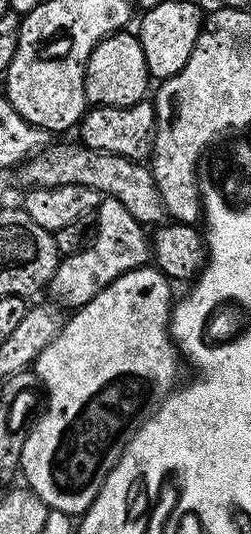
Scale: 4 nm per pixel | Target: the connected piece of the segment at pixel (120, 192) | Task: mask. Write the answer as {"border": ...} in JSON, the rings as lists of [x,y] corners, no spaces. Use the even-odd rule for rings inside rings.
{"border":[[[80,143],[57,144],[38,152],[20,165],[21,180],[25,186],[50,188],[51,186],[91,186],[102,197],[110,196],[127,206],[131,218],[146,226],[160,226],[166,223],[167,215],[163,198],[159,198],[159,186],[155,186],[152,167],[128,160],[119,154],[107,154],[91,150]]]}

